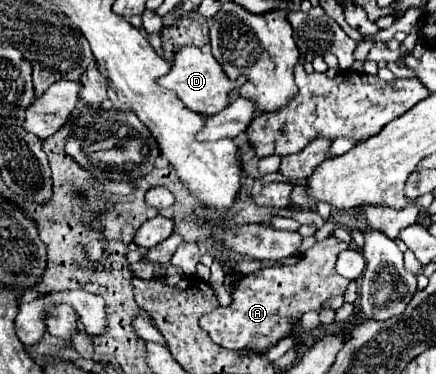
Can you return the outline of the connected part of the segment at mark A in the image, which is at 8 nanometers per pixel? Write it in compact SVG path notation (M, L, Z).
M330 236L306 250L298 264L274 264L272 268L262 268L244 276L232 296L232 304L202 316L202 328L216 344L228 350L266 352L268 346L290 336L294 322L304 312L320 308L320 304L332 296L344 294L350 280L336 274L334 262L336 256L346 248L348 244L344 240Z

